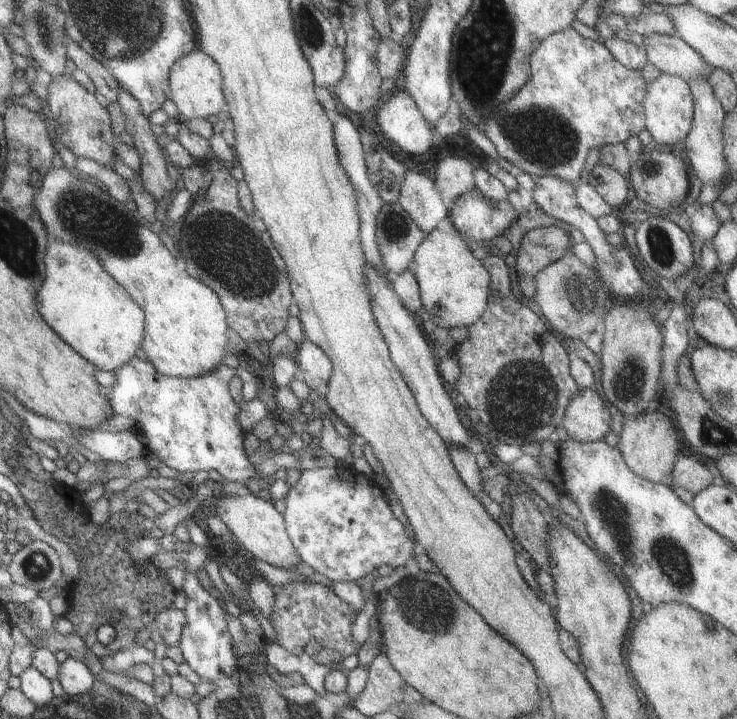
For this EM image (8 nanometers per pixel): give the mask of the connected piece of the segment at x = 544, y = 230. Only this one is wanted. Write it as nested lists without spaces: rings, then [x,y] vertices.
[[[558,226],[536,227],[520,241],[516,270],[520,290],[531,299],[536,290],[535,276],[546,266],[556,262],[573,245],[571,236]]]

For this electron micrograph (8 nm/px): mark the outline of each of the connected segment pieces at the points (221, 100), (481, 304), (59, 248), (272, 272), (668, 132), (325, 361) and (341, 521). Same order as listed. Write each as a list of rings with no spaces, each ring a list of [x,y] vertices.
[[[200,48],[192,49],[172,65],[169,72],[169,88],[170,99],[178,108],[179,121],[210,118],[210,116],[217,115],[227,103],[223,93],[220,68]]]
[[[436,228],[428,232],[416,248],[411,265],[424,310],[430,314],[434,324],[446,330],[468,327],[484,314],[488,296],[491,295],[490,275],[482,261],[474,257],[458,231],[452,229],[445,232]]]
[[[48,236],[45,250],[45,279],[36,297],[38,312],[44,322],[62,338],[74,352],[85,358],[98,370],[113,372],[135,356],[144,338],[144,312],[142,308],[122,290],[122,286],[102,268],[98,256],[82,246],[62,242]]]
[[[215,156],[204,165],[209,172],[210,183],[182,217],[178,252],[186,262],[186,272],[209,286],[220,297],[232,334],[242,338],[250,346],[257,346],[261,341],[271,343],[277,334],[287,330],[290,318],[288,306],[293,303],[285,262],[263,222],[254,215],[247,214],[240,206],[237,180],[230,173],[230,165]]]
[[[661,73],[650,81],[642,106],[645,127],[658,144],[674,146],[688,136],[693,123],[694,99],[688,83],[680,76]]]
[[[302,339],[299,343],[297,356],[298,379],[301,379],[315,394],[317,388],[329,382],[333,371],[332,362],[326,352],[310,340]]]
[[[324,467],[303,470],[300,479],[293,485],[294,486],[290,488],[286,495],[286,511],[283,514],[288,536],[290,536],[292,545],[294,545],[300,560],[304,562],[304,564],[308,564],[310,568],[314,568],[317,573],[324,574],[324,576],[329,578],[332,582],[356,582],[356,580],[368,576],[368,574],[380,566],[390,566],[392,570],[396,570],[396,568],[402,568],[402,566],[414,556],[414,540],[411,540],[408,534],[406,534],[406,526],[398,521],[392,513],[390,504],[388,504],[388,500],[385,497],[385,491],[374,478],[359,473],[353,467]]]

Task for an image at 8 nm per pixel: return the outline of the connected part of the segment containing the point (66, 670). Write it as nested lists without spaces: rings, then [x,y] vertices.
[[[68,657],[60,664],[57,676],[58,682],[67,696],[80,696],[95,686],[95,677],[86,667],[84,661]]]

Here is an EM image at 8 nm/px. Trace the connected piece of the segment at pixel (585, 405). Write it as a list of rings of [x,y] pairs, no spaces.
[[[593,388],[580,389],[579,393],[570,399],[566,407],[560,427],[566,430],[567,438],[576,442],[594,442],[603,440],[612,428],[612,416]]]

